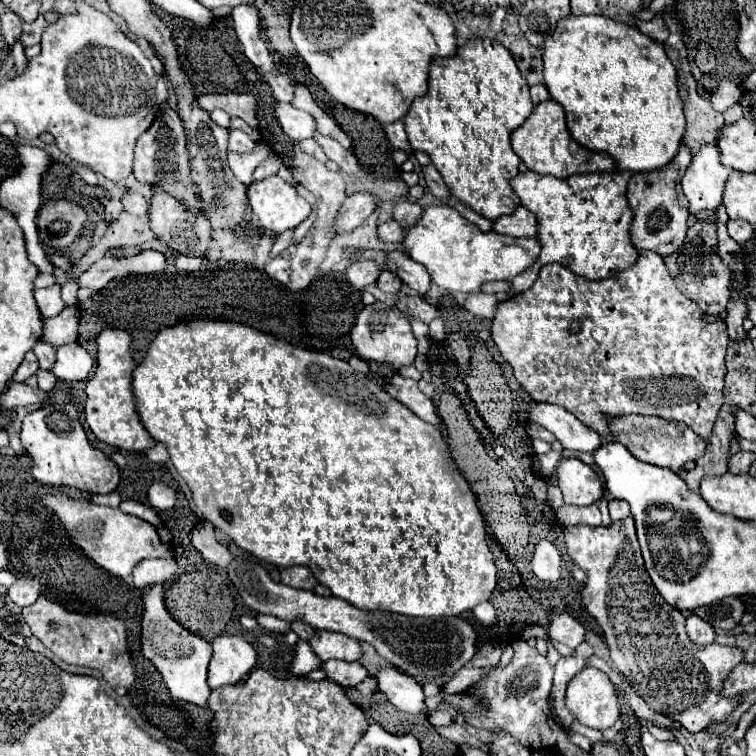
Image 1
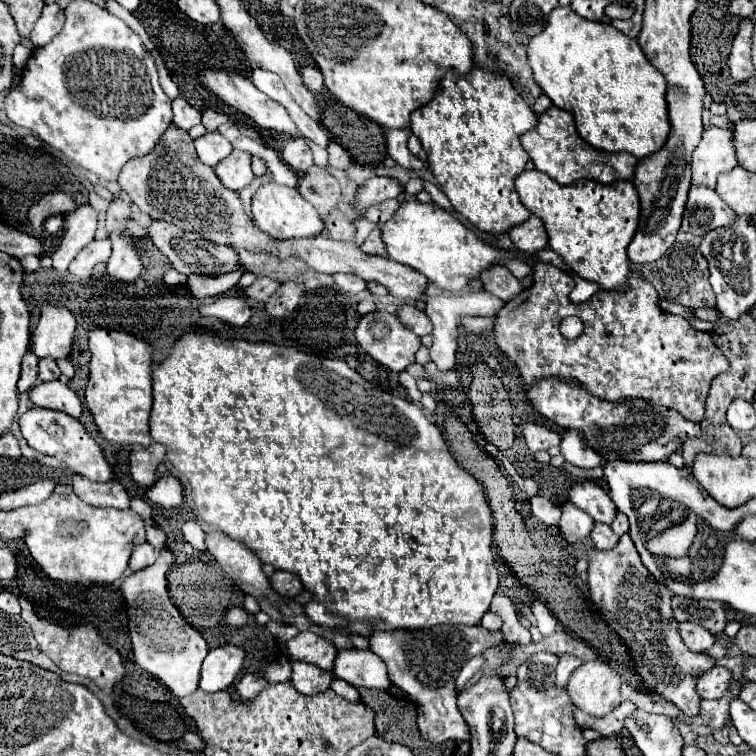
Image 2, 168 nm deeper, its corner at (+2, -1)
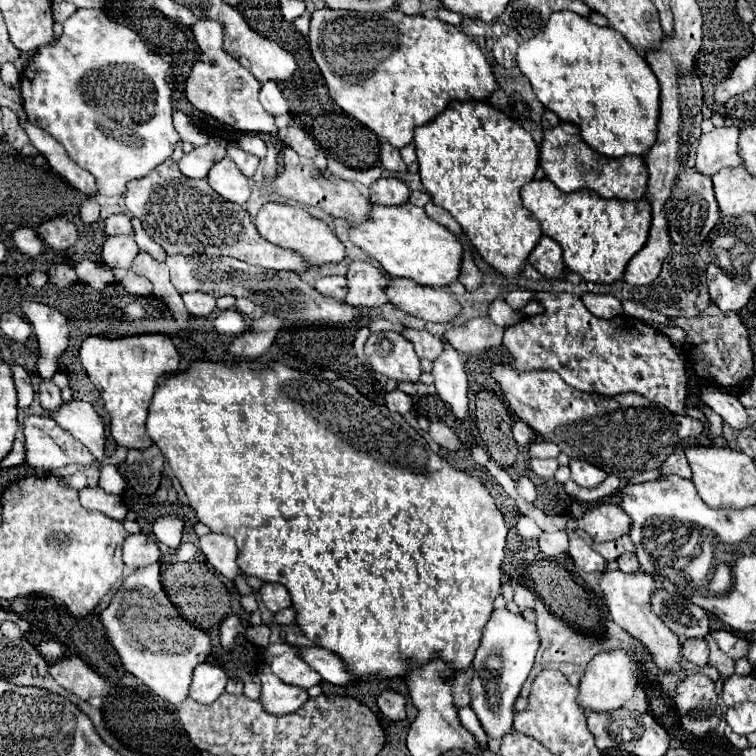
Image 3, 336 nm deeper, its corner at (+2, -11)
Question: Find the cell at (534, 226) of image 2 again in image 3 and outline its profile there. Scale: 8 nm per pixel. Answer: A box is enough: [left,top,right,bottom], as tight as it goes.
[527,236,565,278]

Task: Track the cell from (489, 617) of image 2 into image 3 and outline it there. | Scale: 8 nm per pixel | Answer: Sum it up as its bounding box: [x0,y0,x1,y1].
[471,608,539,740]

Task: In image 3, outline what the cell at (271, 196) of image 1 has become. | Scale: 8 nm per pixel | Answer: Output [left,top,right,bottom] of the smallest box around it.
[255,202,345,266]

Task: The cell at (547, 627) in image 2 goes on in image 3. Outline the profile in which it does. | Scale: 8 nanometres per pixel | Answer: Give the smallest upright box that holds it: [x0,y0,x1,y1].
[515,586,535,612]

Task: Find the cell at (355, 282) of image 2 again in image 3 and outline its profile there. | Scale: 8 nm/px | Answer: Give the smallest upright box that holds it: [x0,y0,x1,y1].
[313,276,347,302]

